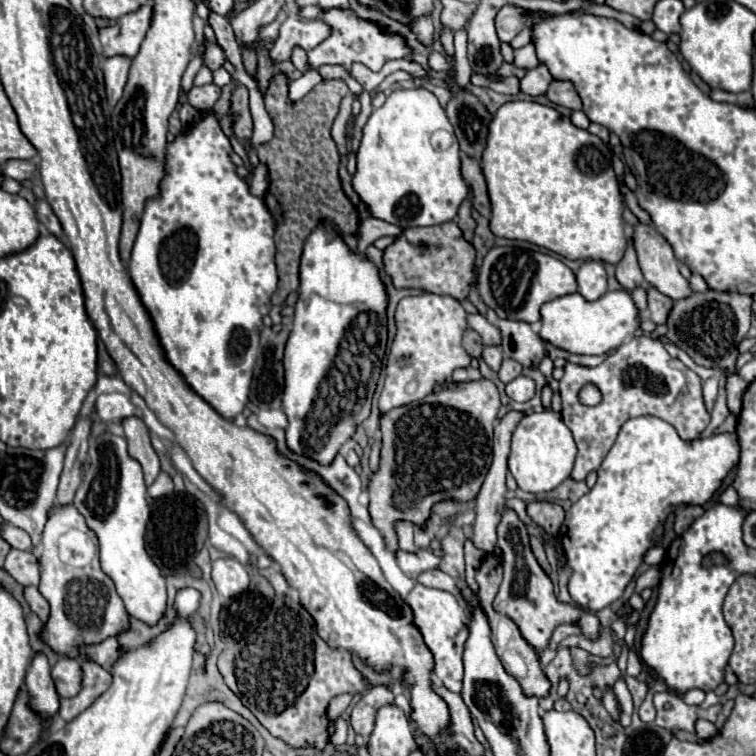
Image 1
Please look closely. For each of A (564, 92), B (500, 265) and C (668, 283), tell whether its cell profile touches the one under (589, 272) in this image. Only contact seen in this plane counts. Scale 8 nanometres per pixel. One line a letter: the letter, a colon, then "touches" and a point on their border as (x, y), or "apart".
A: apart
B: touches (576, 282)
C: apart

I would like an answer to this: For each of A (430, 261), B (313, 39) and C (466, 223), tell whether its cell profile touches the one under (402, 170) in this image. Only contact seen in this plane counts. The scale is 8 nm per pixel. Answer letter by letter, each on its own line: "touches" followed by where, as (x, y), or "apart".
A: touches (429, 225)
B: apart
C: touches (460, 204)

